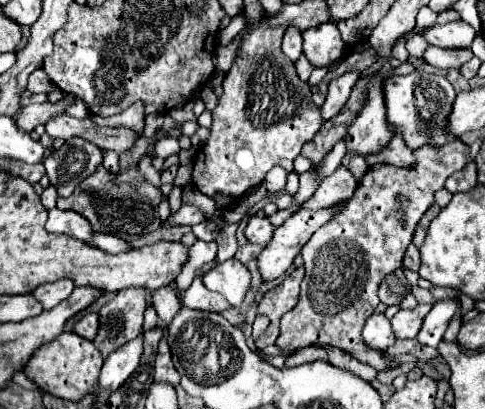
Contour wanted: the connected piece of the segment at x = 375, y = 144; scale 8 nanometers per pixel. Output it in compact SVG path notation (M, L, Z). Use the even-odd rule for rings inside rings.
M377 78L369 84L367 104L363 106L355 122L349 126L349 132L345 136L347 150L353 150L361 156L381 150L393 136L393 132L387 128L387 118L385 118L385 104L381 92L383 80L385 78Z

